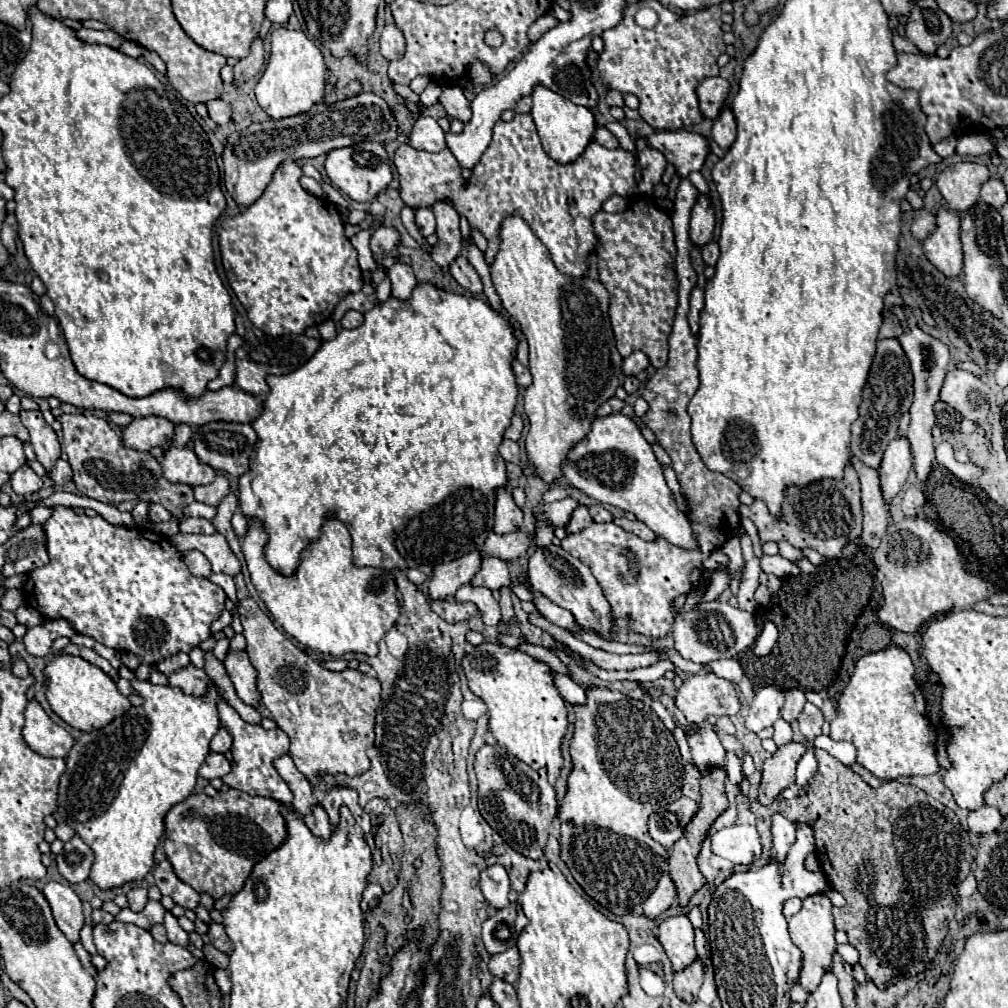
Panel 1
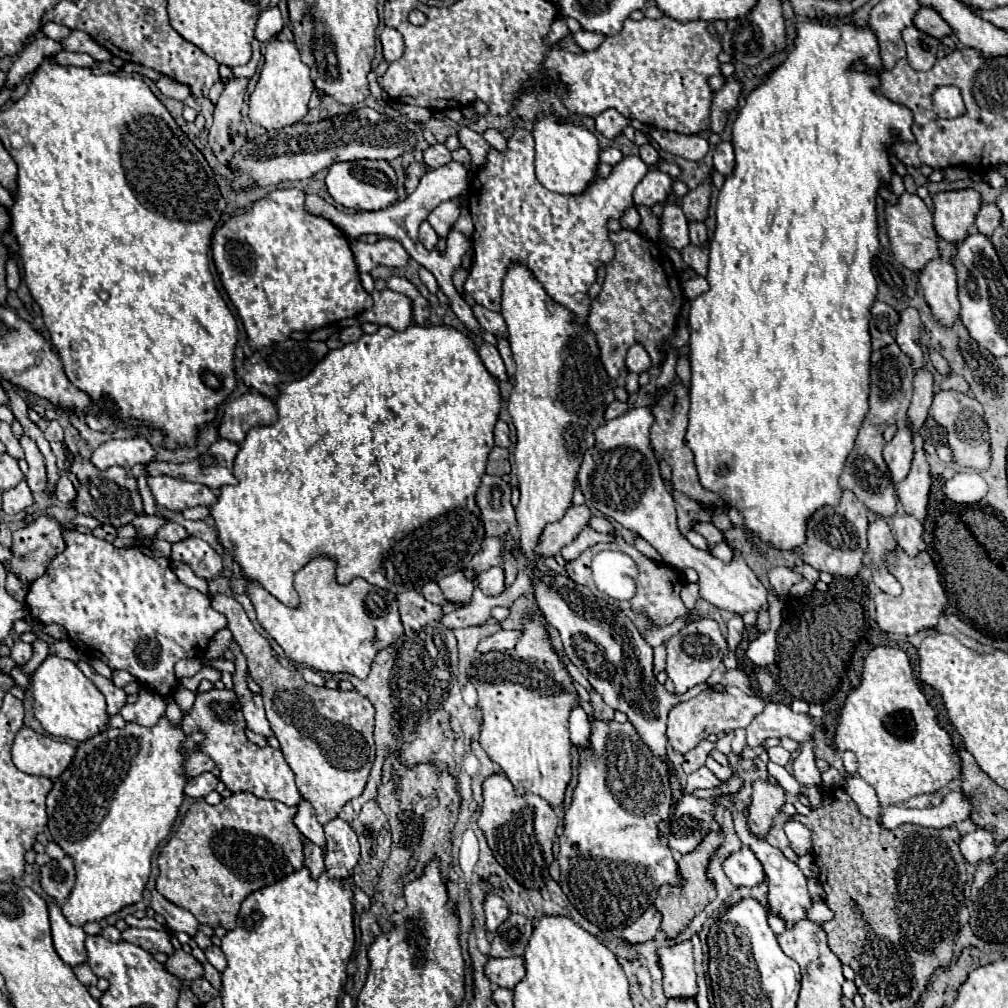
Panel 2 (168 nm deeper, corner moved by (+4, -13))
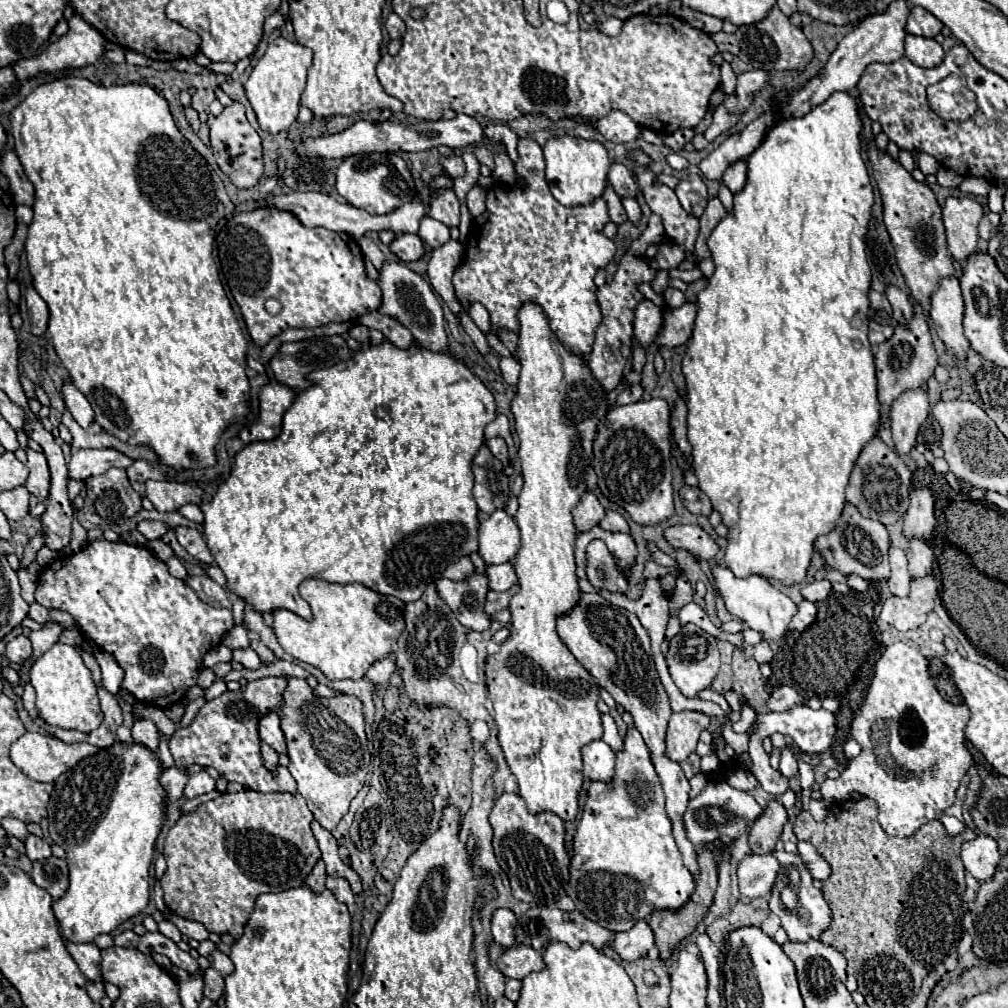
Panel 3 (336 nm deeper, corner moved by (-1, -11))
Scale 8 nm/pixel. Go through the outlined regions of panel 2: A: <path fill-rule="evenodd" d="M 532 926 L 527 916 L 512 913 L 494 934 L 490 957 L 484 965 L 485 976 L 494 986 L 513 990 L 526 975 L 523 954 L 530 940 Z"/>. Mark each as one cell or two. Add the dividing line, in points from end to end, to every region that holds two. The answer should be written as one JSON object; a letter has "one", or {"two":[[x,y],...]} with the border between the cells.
{"A":{"two":[[490,957],[506,957],[522,957]]}}

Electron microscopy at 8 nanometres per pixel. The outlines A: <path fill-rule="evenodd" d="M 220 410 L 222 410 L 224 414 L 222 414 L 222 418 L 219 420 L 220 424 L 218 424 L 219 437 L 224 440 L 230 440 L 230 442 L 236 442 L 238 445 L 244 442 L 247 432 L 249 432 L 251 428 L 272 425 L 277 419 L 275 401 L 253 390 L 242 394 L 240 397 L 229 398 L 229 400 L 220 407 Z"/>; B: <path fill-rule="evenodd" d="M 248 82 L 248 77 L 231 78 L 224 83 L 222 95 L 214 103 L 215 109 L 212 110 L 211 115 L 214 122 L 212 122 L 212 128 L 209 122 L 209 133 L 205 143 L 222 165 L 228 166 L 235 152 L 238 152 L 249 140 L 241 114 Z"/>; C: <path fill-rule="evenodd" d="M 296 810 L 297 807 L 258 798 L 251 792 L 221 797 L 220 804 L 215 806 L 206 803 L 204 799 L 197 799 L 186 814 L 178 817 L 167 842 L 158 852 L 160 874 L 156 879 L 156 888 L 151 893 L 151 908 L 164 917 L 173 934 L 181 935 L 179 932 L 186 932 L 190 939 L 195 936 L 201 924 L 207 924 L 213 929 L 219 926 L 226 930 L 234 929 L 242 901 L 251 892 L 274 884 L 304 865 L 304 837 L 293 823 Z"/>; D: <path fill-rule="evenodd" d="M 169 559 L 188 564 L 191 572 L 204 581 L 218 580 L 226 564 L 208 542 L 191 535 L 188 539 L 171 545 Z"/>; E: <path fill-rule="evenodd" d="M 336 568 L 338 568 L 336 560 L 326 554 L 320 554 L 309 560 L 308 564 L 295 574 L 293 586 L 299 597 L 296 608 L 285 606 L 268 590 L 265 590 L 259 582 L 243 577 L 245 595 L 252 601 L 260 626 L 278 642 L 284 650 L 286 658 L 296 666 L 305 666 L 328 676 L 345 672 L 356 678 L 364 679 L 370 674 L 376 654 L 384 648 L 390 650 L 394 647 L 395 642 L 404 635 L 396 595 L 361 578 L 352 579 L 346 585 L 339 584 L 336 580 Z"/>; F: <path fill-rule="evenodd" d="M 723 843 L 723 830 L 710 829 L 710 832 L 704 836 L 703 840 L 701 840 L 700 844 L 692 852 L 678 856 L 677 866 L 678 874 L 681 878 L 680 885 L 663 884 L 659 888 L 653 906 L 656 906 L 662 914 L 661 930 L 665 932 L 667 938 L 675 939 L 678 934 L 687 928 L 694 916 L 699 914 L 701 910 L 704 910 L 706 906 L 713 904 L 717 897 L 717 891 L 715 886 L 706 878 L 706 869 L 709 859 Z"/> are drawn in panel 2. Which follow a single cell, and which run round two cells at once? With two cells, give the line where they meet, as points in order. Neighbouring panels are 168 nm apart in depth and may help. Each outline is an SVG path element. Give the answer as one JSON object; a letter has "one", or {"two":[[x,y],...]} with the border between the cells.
{"A":"one","B":"one","C":{"two":[[155,888],[173,903],[185,907],[199,924]]},"D":"one","E":"one","F":"one"}

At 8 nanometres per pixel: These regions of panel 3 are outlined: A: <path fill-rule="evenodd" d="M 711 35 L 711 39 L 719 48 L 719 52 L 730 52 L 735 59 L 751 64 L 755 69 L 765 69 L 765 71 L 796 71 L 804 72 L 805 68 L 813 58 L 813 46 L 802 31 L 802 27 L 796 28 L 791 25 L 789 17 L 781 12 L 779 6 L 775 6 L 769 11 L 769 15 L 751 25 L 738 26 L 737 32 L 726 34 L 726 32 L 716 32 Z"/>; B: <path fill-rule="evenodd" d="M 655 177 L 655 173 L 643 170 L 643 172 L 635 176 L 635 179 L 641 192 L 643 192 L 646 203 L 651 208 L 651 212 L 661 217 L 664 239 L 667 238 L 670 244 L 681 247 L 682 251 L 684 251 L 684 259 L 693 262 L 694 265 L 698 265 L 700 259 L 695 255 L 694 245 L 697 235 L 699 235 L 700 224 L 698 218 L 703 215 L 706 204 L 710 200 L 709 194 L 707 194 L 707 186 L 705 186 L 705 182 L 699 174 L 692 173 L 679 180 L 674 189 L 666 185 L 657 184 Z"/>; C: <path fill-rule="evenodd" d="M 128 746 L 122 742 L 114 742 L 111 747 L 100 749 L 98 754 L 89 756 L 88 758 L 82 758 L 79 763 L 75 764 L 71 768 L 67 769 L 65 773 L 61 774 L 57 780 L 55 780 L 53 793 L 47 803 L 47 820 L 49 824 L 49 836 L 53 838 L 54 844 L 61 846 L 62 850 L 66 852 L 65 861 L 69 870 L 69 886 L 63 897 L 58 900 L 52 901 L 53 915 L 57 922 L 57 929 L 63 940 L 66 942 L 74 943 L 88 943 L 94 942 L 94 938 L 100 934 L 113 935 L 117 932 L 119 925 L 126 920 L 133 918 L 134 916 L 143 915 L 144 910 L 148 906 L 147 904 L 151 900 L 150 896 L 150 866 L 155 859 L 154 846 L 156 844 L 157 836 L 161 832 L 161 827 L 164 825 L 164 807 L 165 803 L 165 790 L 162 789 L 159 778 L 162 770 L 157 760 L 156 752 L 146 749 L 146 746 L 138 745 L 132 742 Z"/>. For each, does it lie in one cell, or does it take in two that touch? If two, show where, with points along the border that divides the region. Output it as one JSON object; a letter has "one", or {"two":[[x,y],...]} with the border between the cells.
{"A":"one","B":{"two":[[674,189],[673,191],[680,205],[697,218]]},"C":"one"}

